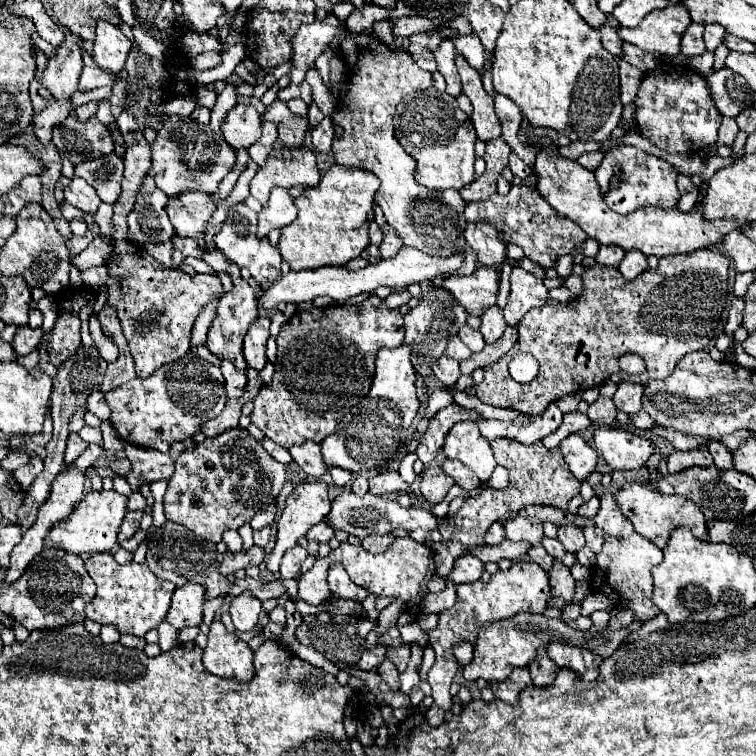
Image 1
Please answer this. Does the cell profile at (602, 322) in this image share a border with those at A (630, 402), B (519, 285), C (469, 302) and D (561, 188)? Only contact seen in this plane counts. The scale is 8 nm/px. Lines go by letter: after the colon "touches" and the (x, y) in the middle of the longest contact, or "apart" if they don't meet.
A: touches (632, 383)
B: touches (531, 309)
C: apart
D: touches (691, 251)

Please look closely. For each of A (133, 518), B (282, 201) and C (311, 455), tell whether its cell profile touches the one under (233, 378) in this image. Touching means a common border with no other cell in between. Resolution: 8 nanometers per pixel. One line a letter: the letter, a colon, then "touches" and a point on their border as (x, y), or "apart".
A: apart
B: apart
C: apart

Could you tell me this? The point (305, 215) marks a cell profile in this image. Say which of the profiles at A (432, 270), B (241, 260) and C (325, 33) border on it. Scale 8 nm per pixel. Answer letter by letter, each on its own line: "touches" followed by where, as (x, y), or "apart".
A: touches (317, 267)
B: touches (280, 253)
C: touches (366, 171)

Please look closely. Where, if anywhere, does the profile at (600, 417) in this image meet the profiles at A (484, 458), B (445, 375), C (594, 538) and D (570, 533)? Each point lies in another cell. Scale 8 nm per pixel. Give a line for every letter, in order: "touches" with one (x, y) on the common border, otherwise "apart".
A: apart
B: apart
C: apart
D: apart

